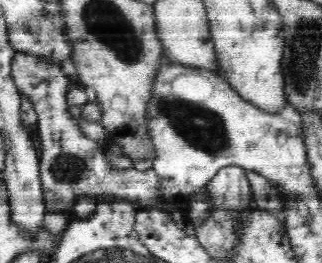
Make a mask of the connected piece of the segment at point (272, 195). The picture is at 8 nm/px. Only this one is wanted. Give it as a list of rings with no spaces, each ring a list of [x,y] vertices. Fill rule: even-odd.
[[[254,170],[244,172],[249,181],[256,210],[268,212],[279,223],[286,222],[287,193],[281,184]]]

